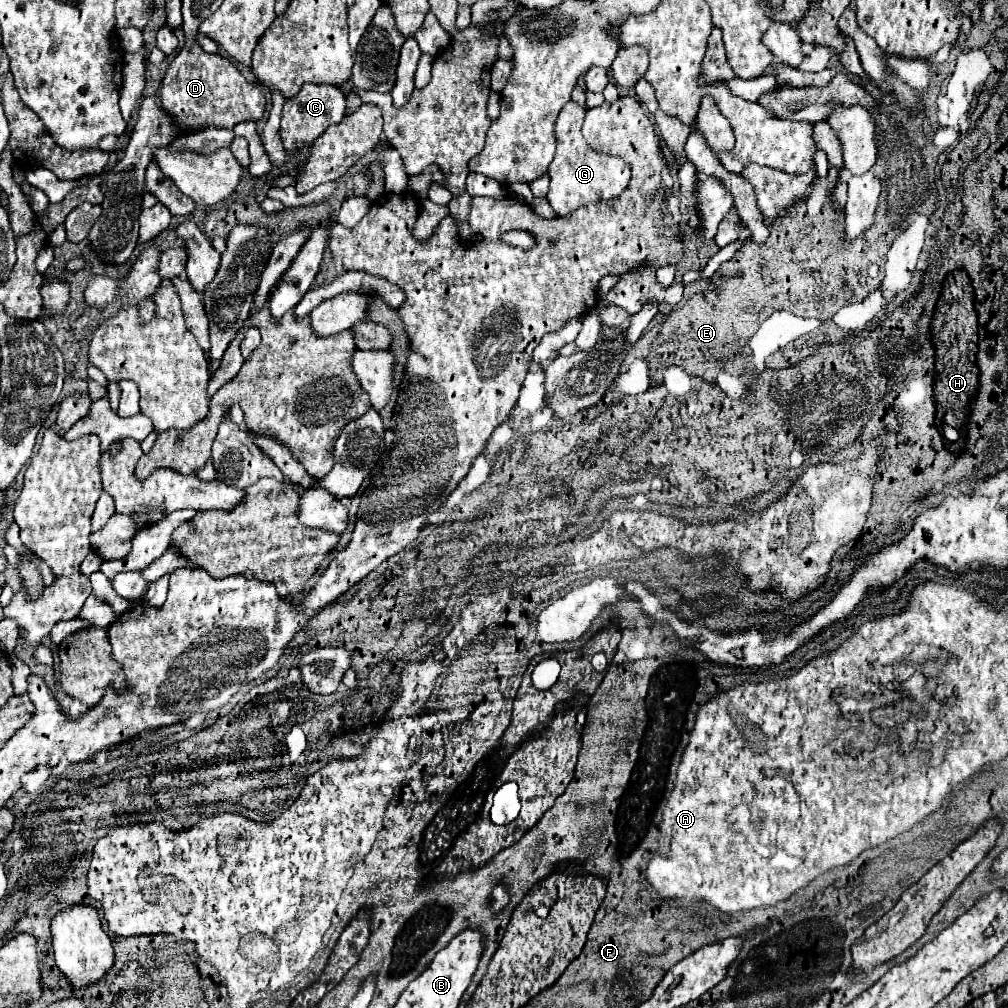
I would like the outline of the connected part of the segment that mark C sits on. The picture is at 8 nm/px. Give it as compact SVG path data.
M308 83L304 85L304 89L292 97L286 99L284 109L282 109L282 121L280 121L280 141L284 145L284 151L288 153L300 153L300 149L310 147L310 143L314 143L330 125L340 123L344 119L346 111L346 97L342 95L342 91L338 87L332 85L316 85L316 83Z

